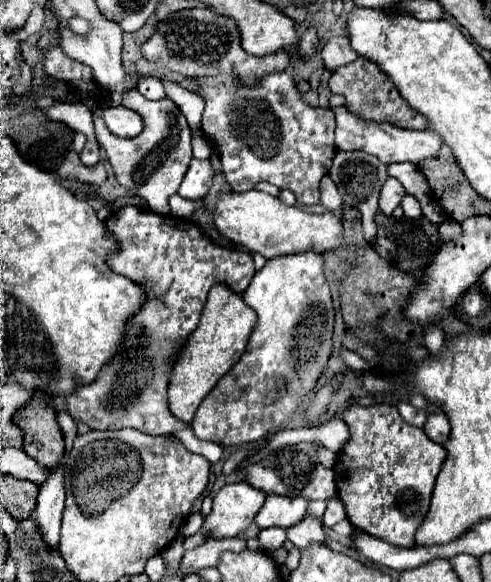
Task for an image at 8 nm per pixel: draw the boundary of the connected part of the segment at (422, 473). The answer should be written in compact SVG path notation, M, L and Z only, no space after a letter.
M352 406L344 420L350 428L350 442L336 458L338 498L346 506L354 528L386 540L392 546L410 548L422 526L434 488L434 480L446 458L446 450L432 442L420 428L402 420L396 406Z

